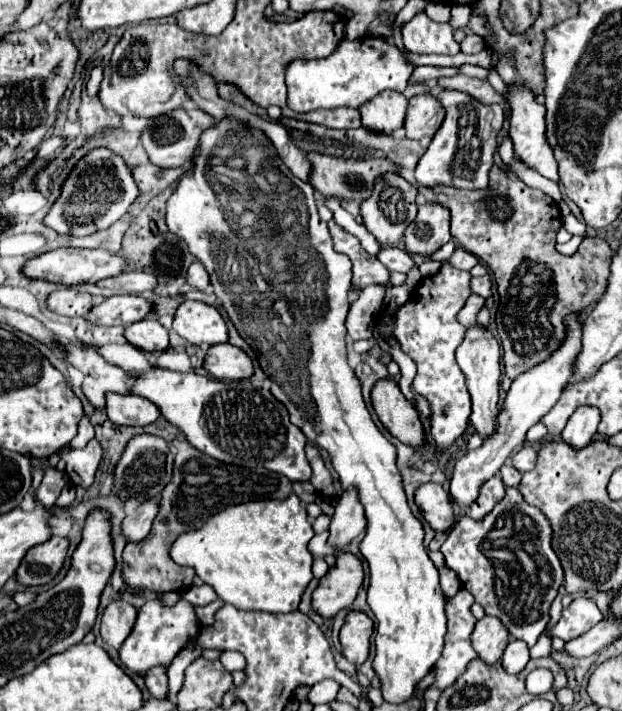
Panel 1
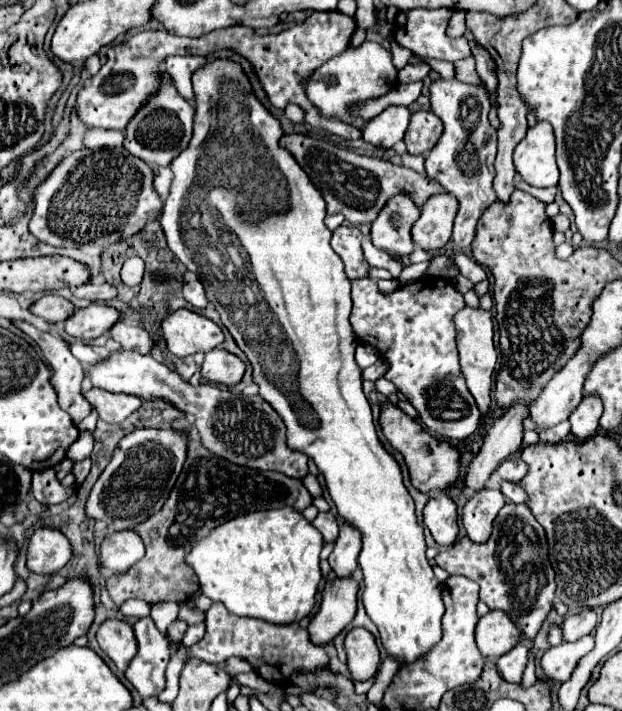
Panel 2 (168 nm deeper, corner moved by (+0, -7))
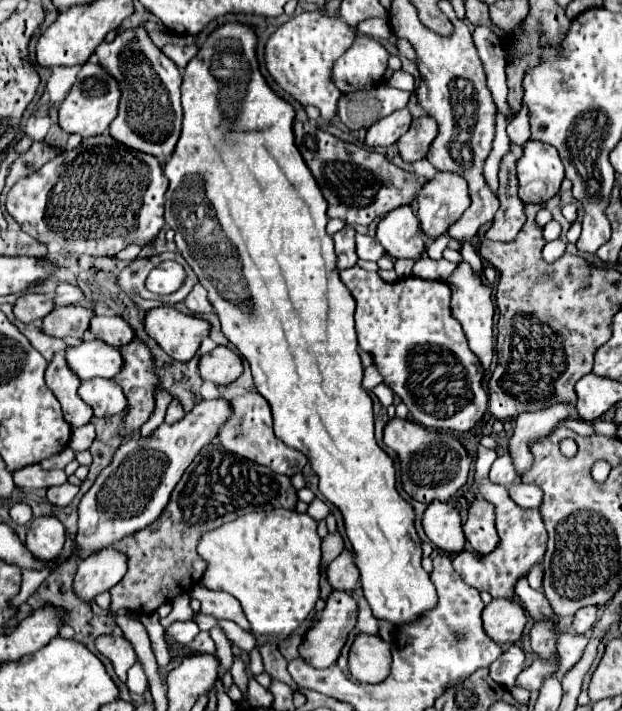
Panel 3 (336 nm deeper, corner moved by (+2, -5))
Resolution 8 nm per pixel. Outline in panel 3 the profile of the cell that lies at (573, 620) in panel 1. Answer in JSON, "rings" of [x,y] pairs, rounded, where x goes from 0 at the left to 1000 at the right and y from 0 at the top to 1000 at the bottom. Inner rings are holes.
{"rings":[[[936,854],[926,859],[920,882],[926,890],[945,890],[952,885],[952,879],[958,876],[958,854]]]}

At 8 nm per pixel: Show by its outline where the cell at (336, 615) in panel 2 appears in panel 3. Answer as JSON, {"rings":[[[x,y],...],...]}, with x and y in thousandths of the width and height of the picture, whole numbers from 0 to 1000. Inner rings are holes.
{"rings":[[[537,831],[531,837],[531,842],[524,845],[524,854],[518,857],[514,868],[508,871],[505,882],[489,893],[489,902],[479,910],[482,924],[492,932],[498,932],[502,938],[511,938],[511,941],[537,935],[547,924],[547,916],[550,916],[553,904],[559,902],[563,887],[572,882],[572,865],[576,865],[576,851],[566,842],[566,837],[553,834],[553,831]]]}

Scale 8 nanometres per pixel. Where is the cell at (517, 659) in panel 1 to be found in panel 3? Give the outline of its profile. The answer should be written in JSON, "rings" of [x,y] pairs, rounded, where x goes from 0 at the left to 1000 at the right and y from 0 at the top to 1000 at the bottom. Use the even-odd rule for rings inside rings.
{"rings":[[[820,907],[807,924],[788,935],[788,952],[814,969],[826,966],[830,952],[842,941],[842,916],[836,907]]]}

